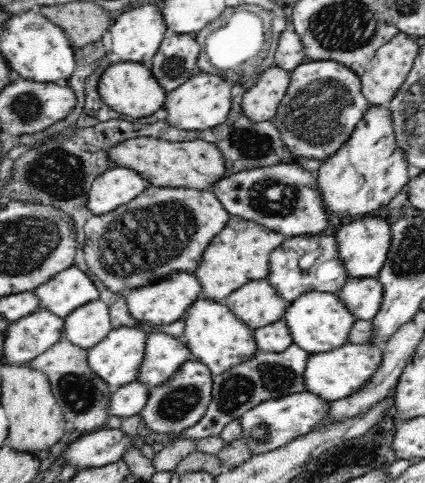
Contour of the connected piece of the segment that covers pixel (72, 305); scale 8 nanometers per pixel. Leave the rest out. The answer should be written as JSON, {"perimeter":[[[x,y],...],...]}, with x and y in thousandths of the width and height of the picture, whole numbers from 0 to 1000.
{"perimeter":[[[176,549],[136,561],[115,584],[89,592],[82,602],[94,615],[94,638],[104,636],[146,656],[235,617],[221,584]]]}

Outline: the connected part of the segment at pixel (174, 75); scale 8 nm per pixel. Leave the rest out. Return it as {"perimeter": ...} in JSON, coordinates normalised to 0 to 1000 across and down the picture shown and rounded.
{"perimeter":[[[398,68],[362,116],[353,143],[372,172],[405,188],[471,149],[461,133],[471,104],[461,77]]]}

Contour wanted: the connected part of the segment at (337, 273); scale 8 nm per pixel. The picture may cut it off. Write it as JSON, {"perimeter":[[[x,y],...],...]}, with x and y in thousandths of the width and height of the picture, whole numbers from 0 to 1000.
{"perimeter":[[[791,482],[781,487],[706,487],[675,491],[654,518],[635,530],[628,582],[649,605],[682,627],[701,621],[711,609],[727,605],[793,607],[809,598],[826,576],[812,542],[805,540]]]}

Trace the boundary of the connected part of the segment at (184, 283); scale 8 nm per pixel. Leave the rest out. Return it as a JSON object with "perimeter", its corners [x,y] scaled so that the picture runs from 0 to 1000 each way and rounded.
{"perimeter":[[[409,561],[400,571],[372,582],[369,586],[325,598],[306,598],[294,605],[296,623],[306,646],[325,667],[353,669],[358,673],[405,671],[405,667],[435,658],[442,638],[475,617],[478,594],[468,584],[461,563]]]}

